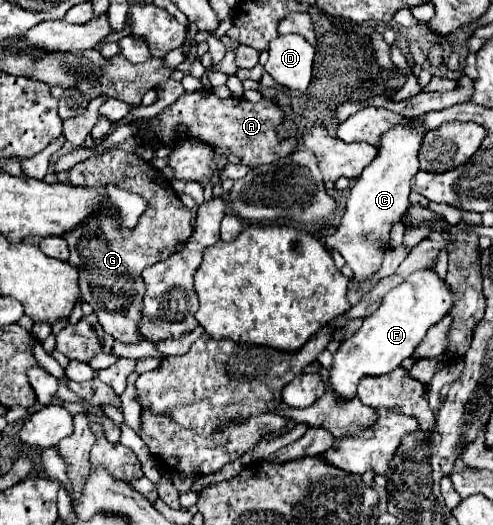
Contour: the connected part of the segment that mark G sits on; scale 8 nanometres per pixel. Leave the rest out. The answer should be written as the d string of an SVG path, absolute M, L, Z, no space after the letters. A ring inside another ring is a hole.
M112 150L110 154L92 156L86 162L76 164L68 176L74 186L102 186L112 182L148 200L148 210L142 214L136 230L132 230L132 238L120 238L120 230L116 230L116 218L108 218L108 214L100 214L100 218L84 222L80 230L72 230L72 234L66 238L70 250L68 262L80 268L82 300L94 306L94 314L98 316L104 332L108 332L118 342L136 344L142 340L138 322L142 318L142 298L146 292L142 270L150 264L170 258L176 246L192 234L192 214L180 202L166 176L132 152Z

